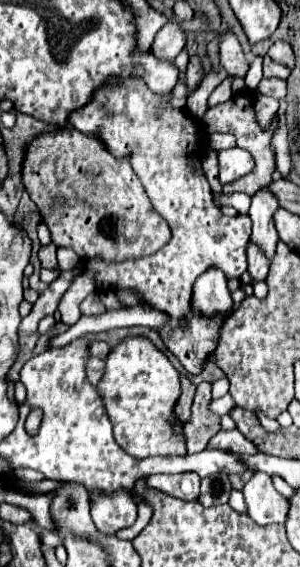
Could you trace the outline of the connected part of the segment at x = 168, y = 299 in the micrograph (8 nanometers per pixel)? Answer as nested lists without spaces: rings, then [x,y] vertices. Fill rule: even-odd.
[[[138,75],[108,79],[102,87],[98,87],[98,91],[94,91],[86,107],[68,115],[68,121],[86,135],[102,135],[102,141],[112,155],[130,155],[132,167],[140,177],[152,207],[166,219],[172,231],[172,239],[150,257],[126,261],[124,265],[86,261],[86,267],[96,271],[96,279],[104,289],[138,289],[148,305],[168,313],[172,321],[166,327],[158,327],[160,335],[180,363],[190,373],[198,373],[202,361],[210,355],[210,351],[214,351],[218,327],[224,317],[218,315],[206,319],[194,315],[190,309],[192,285],[212,267],[222,269],[230,279],[241,277],[247,270],[246,247],[250,241],[250,217],[238,215],[232,219],[222,215],[218,205],[212,203],[206,177],[202,171],[194,171],[190,167],[190,157],[202,153],[202,143],[206,139],[204,125],[198,119],[192,119],[186,111],[174,111],[170,95],[154,95]],[[162,101],[166,101],[164,109],[160,109]]]

